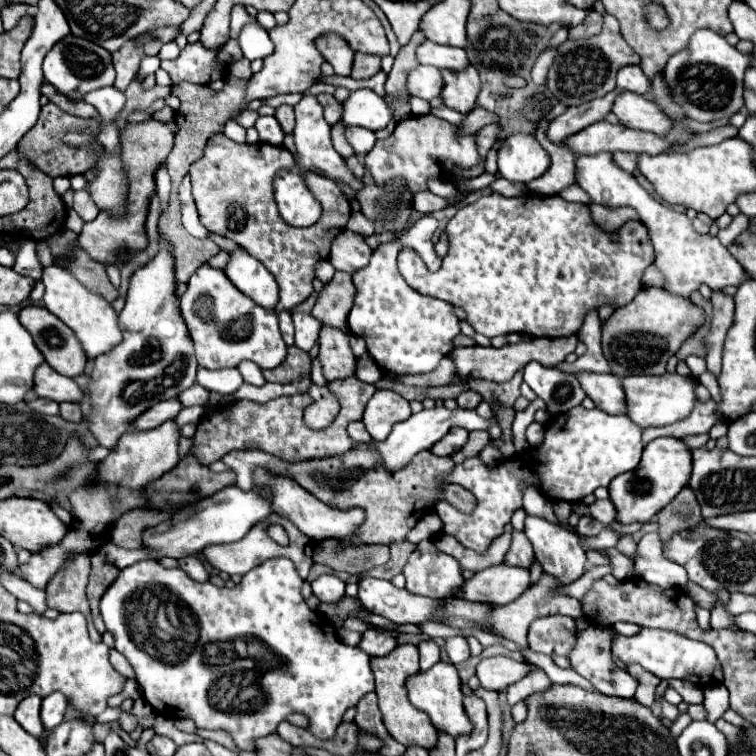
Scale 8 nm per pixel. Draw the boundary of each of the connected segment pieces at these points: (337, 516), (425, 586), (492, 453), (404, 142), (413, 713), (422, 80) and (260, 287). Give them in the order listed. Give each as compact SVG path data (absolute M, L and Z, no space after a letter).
M253 471L253 479L255 479L255 487L275 487L275 491L271 491L271 507L273 513L287 517L293 525L297 525L299 531L303 531L305 535L309 535L315 541L321 539L337 539L337 537L347 537L351 535L363 521L363 511L361 509L349 509L349 511L339 511L333 509L329 505L325 505L323 501L319 501L317 497L313 497L311 493L307 493L303 487L299 487L293 479L289 477L281 477L281 475L271 475L269 471Z
M429 539L421 541L411 553L403 575L409 591L431 599L449 599L463 585L459 561L441 553Z
M487 445L487 447L485 447L481 453L479 453L479 457L481 457L481 461L483 461L483 463L487 463L487 465L499 463L499 461L503 459L501 451L499 451L497 447L491 447L491 445Z
M409 117L397 123L393 135L385 141L377 141L375 147L365 155L365 167L371 171L377 185L383 185L387 179L401 177L407 181L411 191L425 191L427 179L437 175L443 181L453 179L453 167L473 167L479 163L479 153L475 147L475 135L459 135L455 125L435 117Z
M397 645L387 657L373 657L371 669L375 673L375 693L379 697L379 709L383 713L383 723L389 731L389 735L403 743L405 747L423 747L423 749L435 749L437 745L437 729L431 725L427 715L419 709L415 709L407 697L405 681L409 675L419 673L419 649L417 645Z
M417 65L407 77L407 91L411 97L421 97L425 101L431 101L441 93L441 89L443 89L443 79L439 75L439 69L431 65Z
M237 249L229 253L229 261L225 265L225 275L229 281L245 295L249 295L257 305L267 311L273 311L279 301L279 287L273 275L245 249Z

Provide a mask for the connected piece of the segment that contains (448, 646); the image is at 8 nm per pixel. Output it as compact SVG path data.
M465 637L445 639L445 651L447 651L447 655L449 655L453 665L469 659L469 647L467 647L467 639Z

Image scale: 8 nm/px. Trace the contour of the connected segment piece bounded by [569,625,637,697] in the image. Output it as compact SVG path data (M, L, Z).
M589 625L577 639L577 647L575 651L571 651L569 655L569 661L571 661L571 667L581 675L585 677L587 681L591 681L591 685L603 693L603 695L615 695L615 697L633 697L635 695L635 689L637 689L637 679L631 677L623 667L619 667L613 657L611 657L611 649L609 649L609 637L611 637L611 631L607 627L595 627L595 625Z

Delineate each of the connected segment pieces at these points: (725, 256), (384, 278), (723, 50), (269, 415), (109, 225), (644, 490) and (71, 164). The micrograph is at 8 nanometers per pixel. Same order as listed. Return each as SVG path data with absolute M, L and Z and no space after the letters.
M611 153L575 157L575 181L583 191L591 195L593 203L601 203L605 207L629 205L639 213L641 221L649 229L649 237L655 247L655 267L665 275L665 291L689 297L693 291L699 289L701 283L707 283L711 289L721 289L727 285L741 285L751 279L747 271L743 271L743 267L733 259L733 255L729 255L727 247L719 243L717 237L695 233L685 213L677 213L671 207L655 201L637 183L635 175L623 171L613 161Z
M425 215L413 223L397 241L379 245L373 251L367 267L353 273L353 283L357 287L353 309L347 317L353 335L365 339L369 355L375 363L397 375L417 375L433 371L439 361L453 349L453 337L459 333L459 319L453 315L453 305L419 295L413 287L405 283L397 269L397 255L401 247L407 247L423 259L429 271L441 267L441 259L435 255L431 235L437 229L437 219Z
M699 29L691 35L687 47L675 55L665 65L665 81L673 93L673 99L687 111L695 121L715 121L721 117L731 117L743 107L743 73L751 63L751 55L739 53L731 47L725 37L715 35L715 31Z
M357 377L331 381L331 383L333 383L333 393L341 401L341 411L329 427L315 431L303 423L303 411L305 407L313 403L313 399L305 393L283 395L263 405L253 403L253 401L235 401L229 407L211 409L209 413L201 417L201 421L197 423L197 433L193 437L191 453L195 453L199 463L207 463L207 467L223 459L223 455L235 449L261 449L285 461L305 461L305 459L315 459L315 457L341 455L353 445L351 437L347 435L347 423L359 421L363 417L365 405L377 389L375 385L363 383Z
M147 119L143 123L129 123L123 133L121 133L121 153L123 161L127 167L127 177L129 177L129 199L127 199L127 215L119 221L113 221L107 217L107 213L99 213L97 219L85 223L81 235L79 235L79 245L91 255L91 259L105 263L111 259L117 259L119 247L127 251L143 251L147 247L147 233L145 233L145 221L147 221L147 211L149 211L149 201L155 195L155 171L157 163L165 163L171 147L175 145L175 135L177 135L177 123L175 119L171 121L157 121L157 119Z
M661 437L651 441L643 451L639 467L635 471L615 477L609 485L609 495L611 501L615 503L619 523L651 521L651 517L659 509L663 509L687 485L689 477L691 477L691 449L681 439Z
M47 103L43 109L41 109L41 115L39 115L39 121L33 129L29 129L19 145L17 145L17 151L21 155L25 155L31 163L35 163L43 173L51 175L51 177L73 177L73 175L83 175L85 171L91 169L91 165L95 163L95 157L91 151L85 149L73 149L73 147L67 147L61 137L67 133L67 131L73 131L73 129L91 129L95 133L95 139L99 135L99 125L93 121L93 119L77 119L69 113L63 113L57 105L53 103Z

